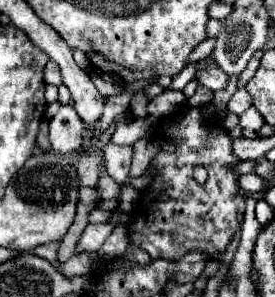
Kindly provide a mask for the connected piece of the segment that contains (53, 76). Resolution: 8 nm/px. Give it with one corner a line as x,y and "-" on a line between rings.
50,61
50,63
46,65
46,71
44,71
44,79
46,79
46,83
48,83
48,85
56,85
56,87
60,87
60,85
62,85
60,67
58,67
54,61

